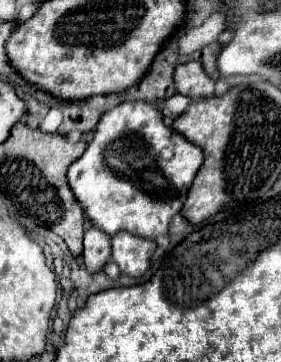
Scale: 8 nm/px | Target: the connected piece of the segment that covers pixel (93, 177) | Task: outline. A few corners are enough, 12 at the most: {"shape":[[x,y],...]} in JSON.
{"shape":[[127,101],[67,181],[113,237],[155,241],[203,165],[199,145]]}

